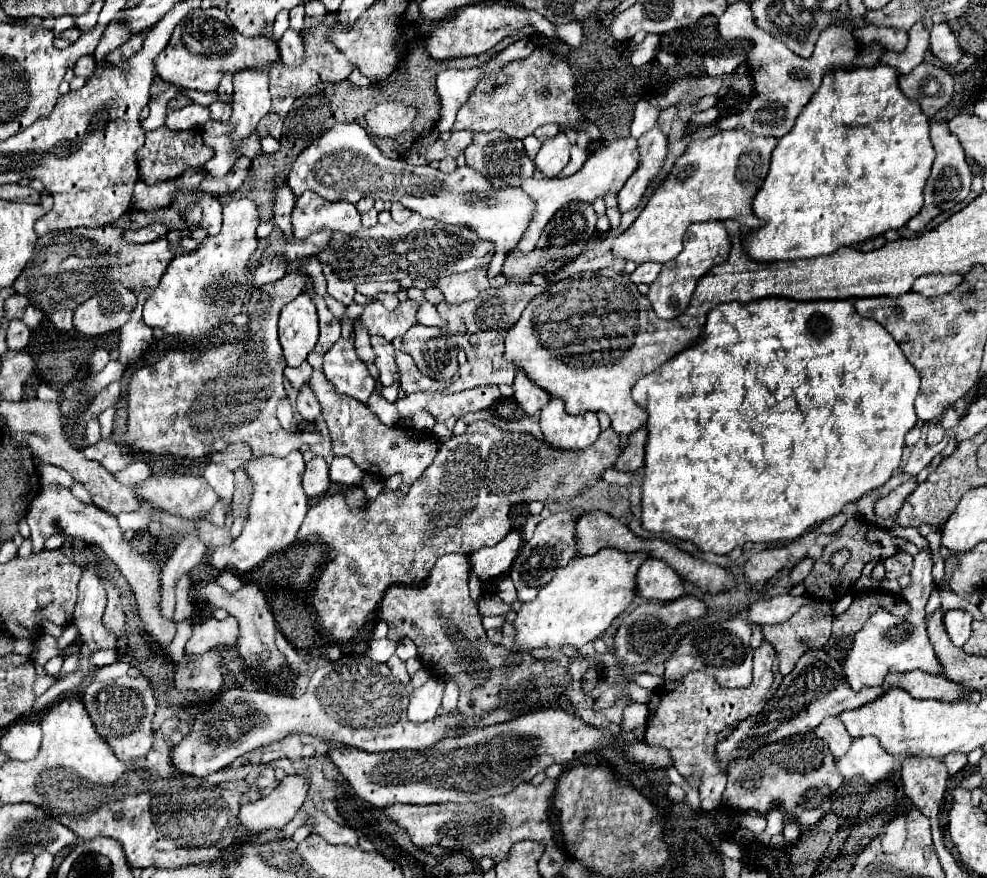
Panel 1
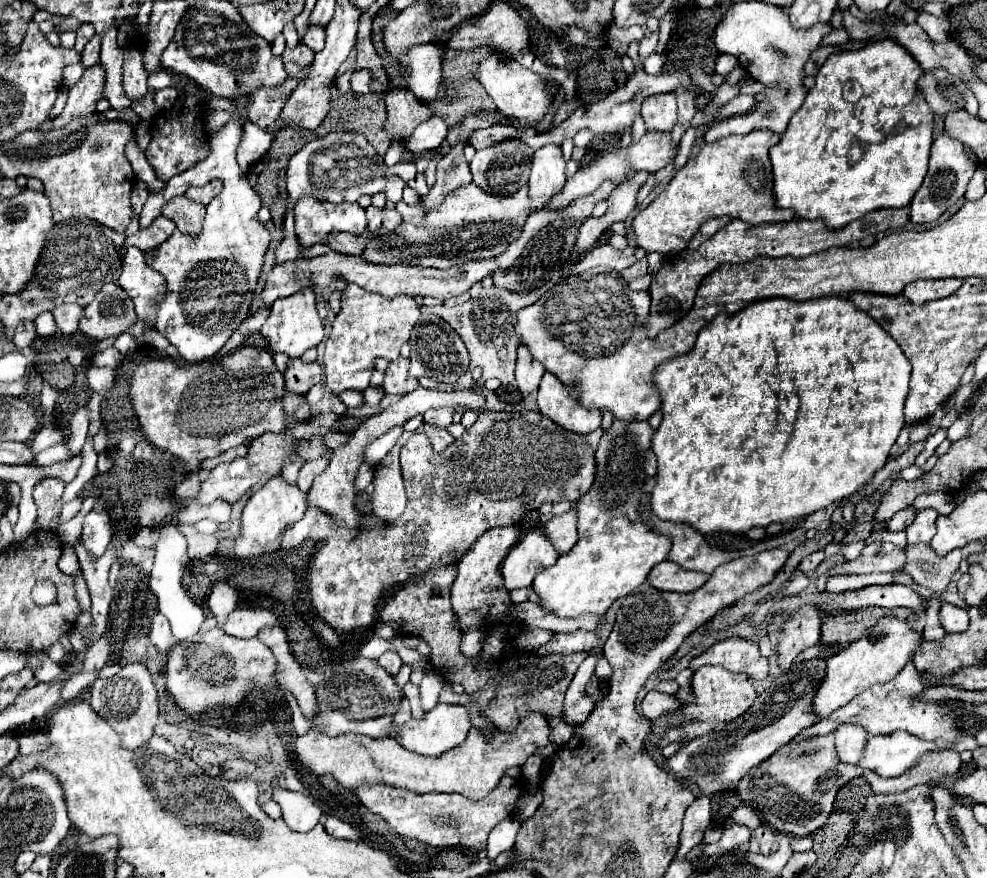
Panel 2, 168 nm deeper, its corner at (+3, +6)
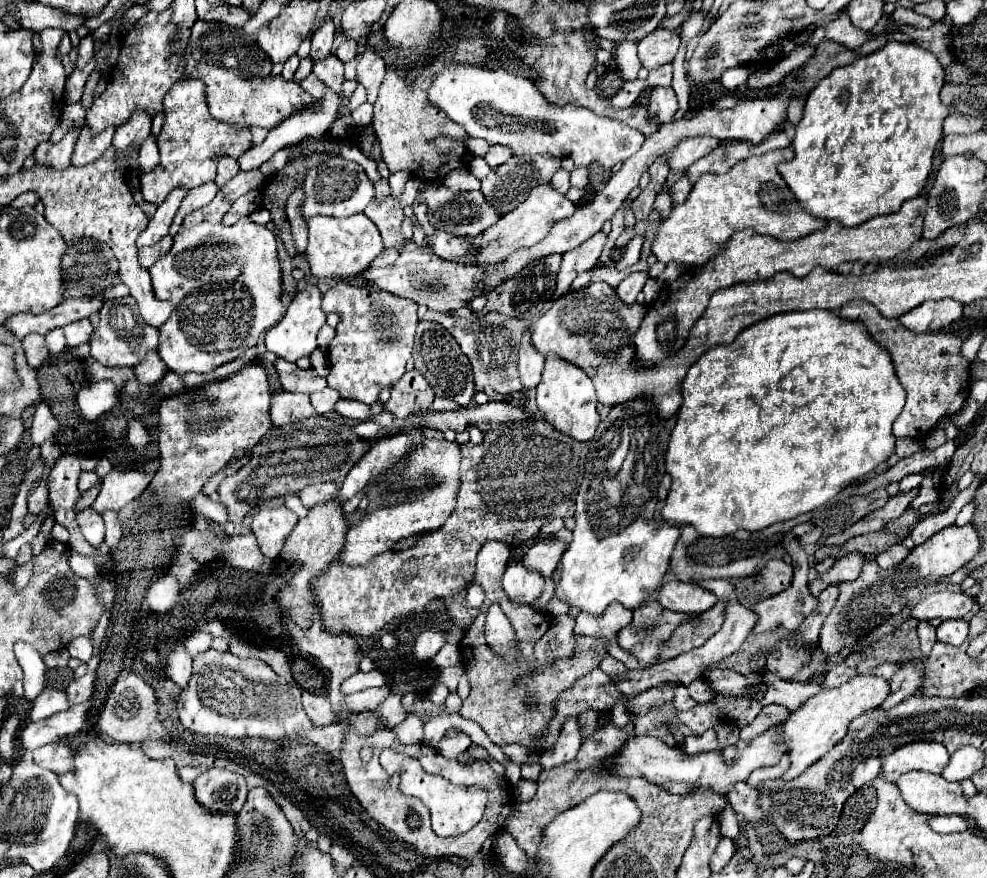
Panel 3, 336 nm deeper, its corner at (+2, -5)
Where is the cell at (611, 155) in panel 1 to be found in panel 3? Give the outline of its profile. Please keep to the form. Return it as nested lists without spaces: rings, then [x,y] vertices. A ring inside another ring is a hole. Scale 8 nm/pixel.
[[[687,138],[681,140],[675,148],[671,148],[665,156],[669,162],[669,170],[671,172],[685,172],[685,168],[689,168],[695,160],[707,156],[713,148],[717,148],[719,140],[717,138]]]

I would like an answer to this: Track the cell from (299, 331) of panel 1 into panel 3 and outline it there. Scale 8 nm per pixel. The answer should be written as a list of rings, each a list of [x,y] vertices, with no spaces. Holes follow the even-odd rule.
[[[307,286],[301,292],[297,292],[295,300],[289,304],[287,314],[267,330],[265,334],[265,346],[269,352],[273,352],[277,358],[297,362],[303,356],[311,356],[317,348],[317,332],[325,324],[325,312],[321,310],[321,294],[317,286]]]

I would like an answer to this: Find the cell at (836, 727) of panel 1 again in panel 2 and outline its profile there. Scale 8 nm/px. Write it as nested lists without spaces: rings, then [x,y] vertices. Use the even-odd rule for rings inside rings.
[[[848,723],[848,725],[838,725],[834,729],[834,737],[836,737],[836,749],[840,761],[848,765],[858,765],[870,735],[862,727]]]

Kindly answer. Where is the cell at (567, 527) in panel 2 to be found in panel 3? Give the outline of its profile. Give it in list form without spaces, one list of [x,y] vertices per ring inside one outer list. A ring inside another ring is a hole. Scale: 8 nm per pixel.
[[[557,536],[545,538],[527,550],[527,554],[523,556],[523,564],[531,570],[541,572],[545,578],[551,578],[551,574],[559,564],[561,554],[565,552],[565,546],[567,544]]]

